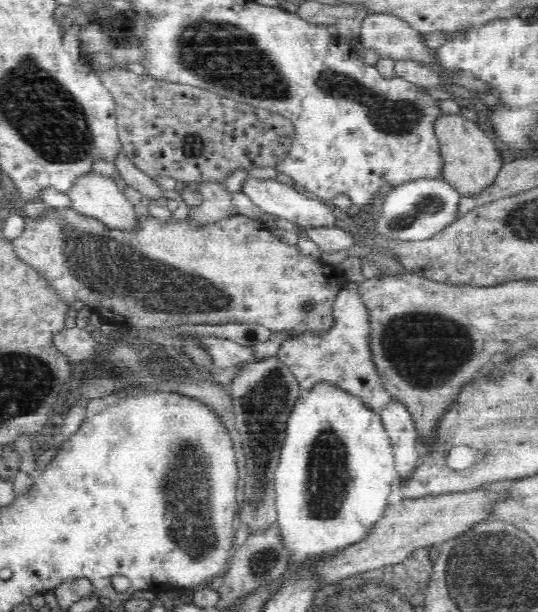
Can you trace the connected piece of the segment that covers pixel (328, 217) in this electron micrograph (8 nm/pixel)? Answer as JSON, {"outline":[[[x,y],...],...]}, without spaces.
{"outline":[[[249,176],[243,185],[242,191],[250,197],[263,213],[287,219],[287,221],[297,224],[302,229],[336,227],[337,218],[333,211],[319,197],[311,196],[297,187],[277,182],[276,179],[261,181]]]}

